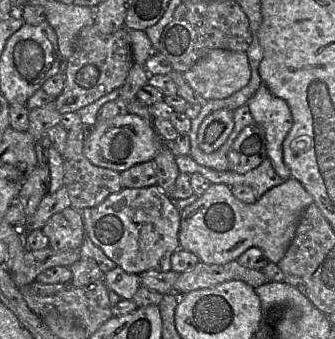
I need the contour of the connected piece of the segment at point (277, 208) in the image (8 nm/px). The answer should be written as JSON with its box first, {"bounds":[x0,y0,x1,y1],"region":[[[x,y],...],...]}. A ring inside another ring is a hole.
{"bounds":[179,177,313,264],"region":[[[292,177],[266,191],[255,203],[238,200],[226,184],[211,183],[194,203],[181,211],[179,245],[206,264],[234,261],[250,247],[262,249],[269,261],[277,264],[295,236],[302,213],[313,202],[313,196]]]}

